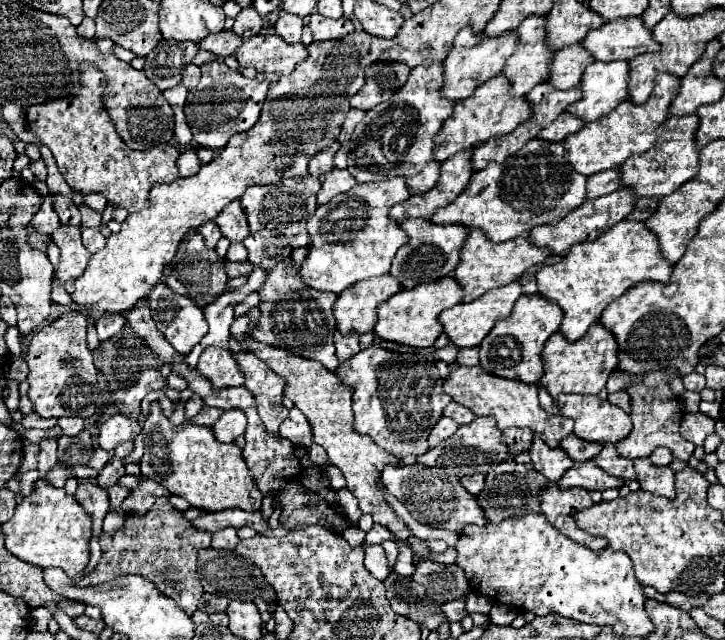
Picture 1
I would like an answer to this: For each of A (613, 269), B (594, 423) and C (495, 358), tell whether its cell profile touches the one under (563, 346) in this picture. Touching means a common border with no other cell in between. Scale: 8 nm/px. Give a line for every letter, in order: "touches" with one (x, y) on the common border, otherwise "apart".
A: touches (576, 339)
B: touches (576, 393)
C: touches (541, 356)

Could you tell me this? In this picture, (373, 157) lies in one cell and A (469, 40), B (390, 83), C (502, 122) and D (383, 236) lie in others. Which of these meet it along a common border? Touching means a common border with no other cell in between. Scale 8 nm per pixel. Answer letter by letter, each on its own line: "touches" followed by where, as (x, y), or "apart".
A: touches (441, 86)
B: touches (392, 95)
C: touches (441, 125)
D: touches (387, 180)

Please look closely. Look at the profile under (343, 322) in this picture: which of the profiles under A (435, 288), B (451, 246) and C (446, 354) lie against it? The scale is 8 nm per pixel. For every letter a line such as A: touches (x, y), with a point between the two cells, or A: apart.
A: touches (378, 307)
B: touches (396, 279)
C: apart

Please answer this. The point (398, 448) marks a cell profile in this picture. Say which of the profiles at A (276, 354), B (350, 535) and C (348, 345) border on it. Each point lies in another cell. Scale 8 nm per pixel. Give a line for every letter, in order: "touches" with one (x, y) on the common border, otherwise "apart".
A: touches (354, 415)
B: apart
C: touches (351, 356)

